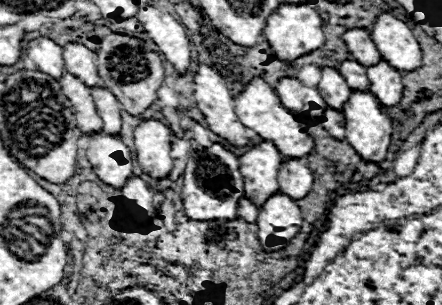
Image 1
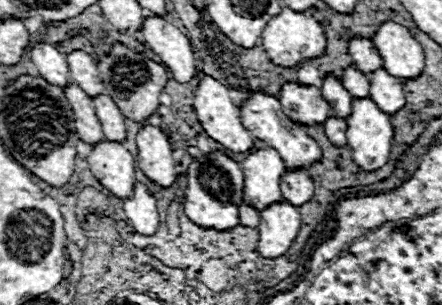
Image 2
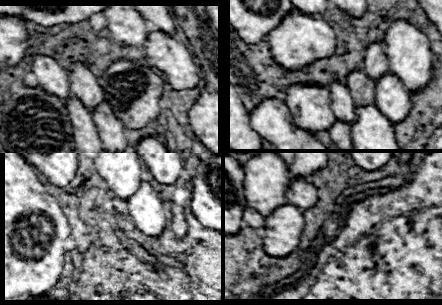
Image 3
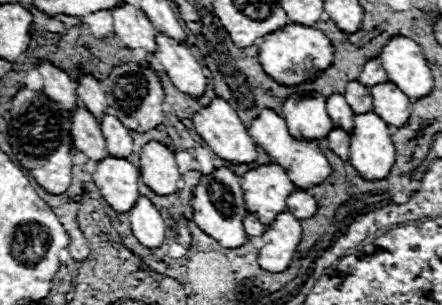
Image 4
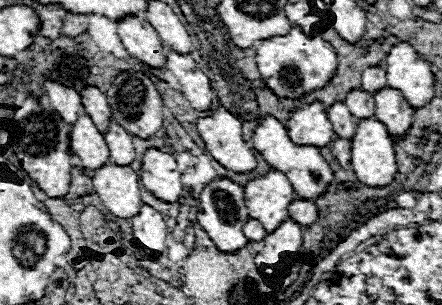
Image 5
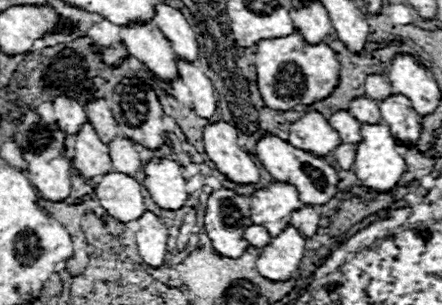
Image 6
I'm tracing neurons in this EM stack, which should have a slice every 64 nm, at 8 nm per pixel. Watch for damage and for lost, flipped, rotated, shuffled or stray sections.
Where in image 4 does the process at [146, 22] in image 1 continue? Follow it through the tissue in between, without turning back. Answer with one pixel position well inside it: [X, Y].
[177, 61]

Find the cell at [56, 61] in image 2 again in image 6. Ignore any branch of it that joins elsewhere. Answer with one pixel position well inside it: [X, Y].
[71, 114]

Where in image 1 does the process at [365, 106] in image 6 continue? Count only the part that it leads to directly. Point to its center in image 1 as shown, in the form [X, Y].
[356, 74]

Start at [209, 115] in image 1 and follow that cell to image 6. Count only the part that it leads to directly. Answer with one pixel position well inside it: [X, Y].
[220, 140]

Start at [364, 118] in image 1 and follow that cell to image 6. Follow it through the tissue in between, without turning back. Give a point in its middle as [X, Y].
[378, 167]

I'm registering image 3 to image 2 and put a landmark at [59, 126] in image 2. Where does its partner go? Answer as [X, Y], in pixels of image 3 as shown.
[57, 130]

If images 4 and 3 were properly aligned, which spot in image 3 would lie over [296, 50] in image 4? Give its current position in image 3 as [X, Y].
[303, 46]

